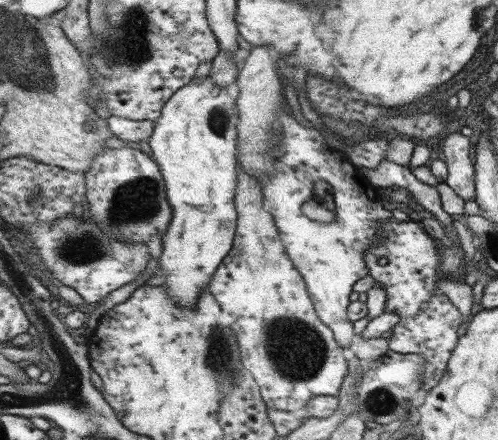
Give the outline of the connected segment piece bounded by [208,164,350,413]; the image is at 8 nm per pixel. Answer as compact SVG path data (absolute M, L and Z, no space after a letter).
M241 164L236 168L234 206L239 220L232 258L228 258L224 266L220 264L220 274L216 274L216 278L212 276L212 286L208 284L208 292L214 296L224 314L228 312L234 318L232 329L239 338L245 372L253 376L260 386L262 400L267 408L302 413L304 405L312 397L335 396L342 392L343 383L350 373L350 362L342 355L343 348L336 342L334 331L327 323L322 324L320 317L316 315L306 282L288 258L286 249L279 240L273 216L263 208L261 184L244 172Z

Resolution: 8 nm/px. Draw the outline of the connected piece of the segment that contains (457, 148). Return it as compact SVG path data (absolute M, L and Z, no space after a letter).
M451 133L444 138L444 158L448 184L464 201L475 201L474 146L462 133Z

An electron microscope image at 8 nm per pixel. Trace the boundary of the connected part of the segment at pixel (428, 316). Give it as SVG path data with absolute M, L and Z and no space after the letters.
M440 294L432 297L425 310L414 317L402 317L398 324L392 327L392 336L387 339L390 350L400 354L420 354L426 360L426 367L422 371L422 395L434 388L444 375L448 359L460 338L458 330L461 324L462 317L456 306L449 302L446 295Z

